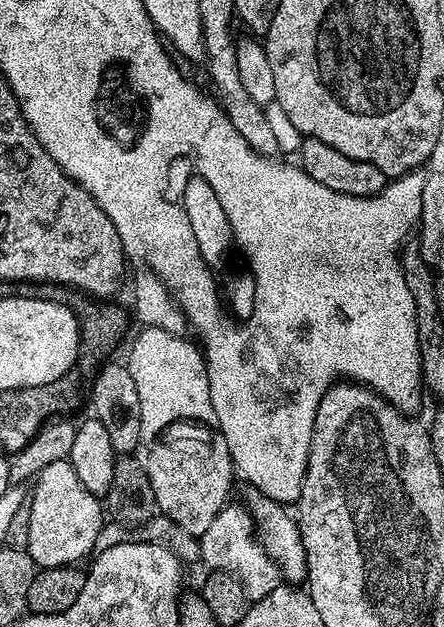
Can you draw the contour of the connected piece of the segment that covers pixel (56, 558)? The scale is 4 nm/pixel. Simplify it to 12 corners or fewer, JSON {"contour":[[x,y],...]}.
{"contour":[[70,461],[35,475],[27,555],[73,566],[95,550],[100,499]]}

